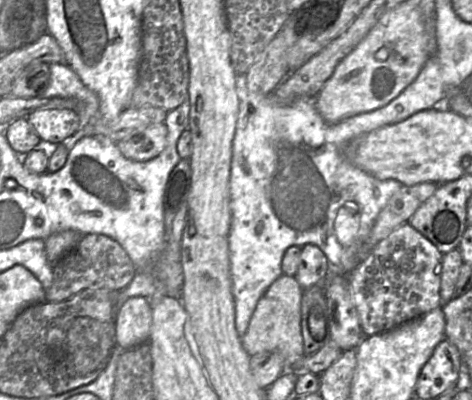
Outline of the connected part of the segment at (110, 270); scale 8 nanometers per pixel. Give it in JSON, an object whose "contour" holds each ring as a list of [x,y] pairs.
{"contour":[[[102,234],[82,235],[77,245],[53,264],[53,282],[45,291],[46,302],[62,302],[84,290],[122,290],[137,268],[121,245]]]}

